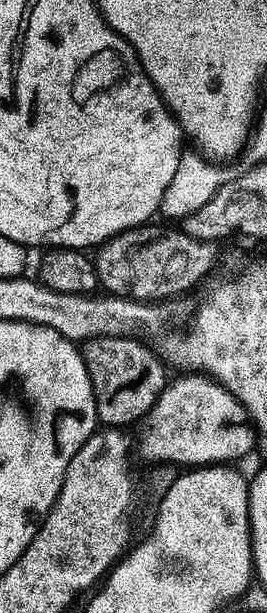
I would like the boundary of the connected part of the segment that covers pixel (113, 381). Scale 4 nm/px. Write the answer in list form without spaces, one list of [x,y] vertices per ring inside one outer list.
[[[104,334],[99,338],[87,338],[81,347],[98,405],[98,421],[106,428],[127,428],[141,423],[168,381],[168,370],[161,357],[155,351],[153,354],[144,343],[126,337],[130,336]]]

